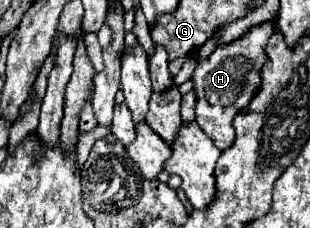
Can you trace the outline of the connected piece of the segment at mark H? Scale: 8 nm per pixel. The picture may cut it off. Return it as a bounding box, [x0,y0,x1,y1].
[194,22,276,150]

